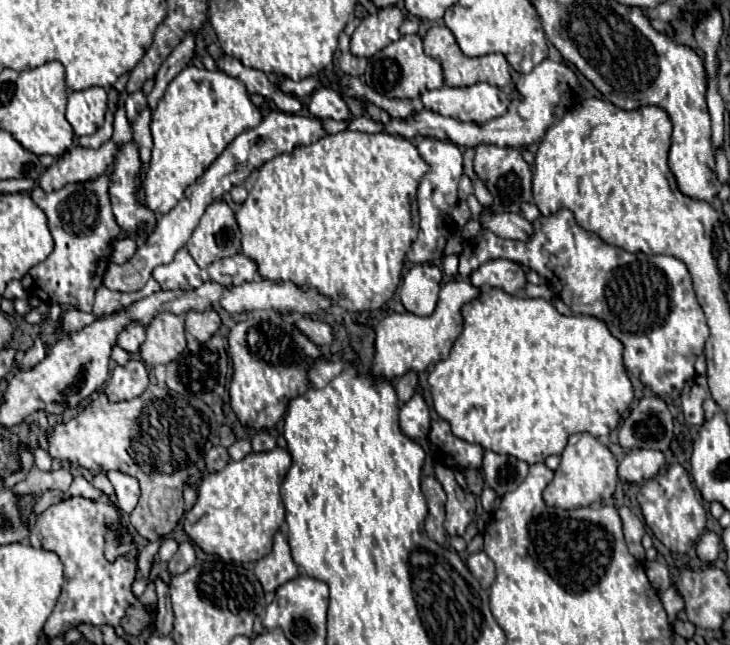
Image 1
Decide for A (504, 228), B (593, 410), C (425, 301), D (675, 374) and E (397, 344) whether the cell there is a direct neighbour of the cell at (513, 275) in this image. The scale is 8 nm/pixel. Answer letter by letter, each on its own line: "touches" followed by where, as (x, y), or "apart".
A: apart
B: touches (501, 289)
C: apart
D: touches (495, 259)
E: touches (473, 285)

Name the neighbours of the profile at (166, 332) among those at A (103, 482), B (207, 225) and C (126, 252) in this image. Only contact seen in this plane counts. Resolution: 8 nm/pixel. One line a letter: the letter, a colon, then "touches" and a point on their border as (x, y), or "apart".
A: apart
B: apart
C: apart

